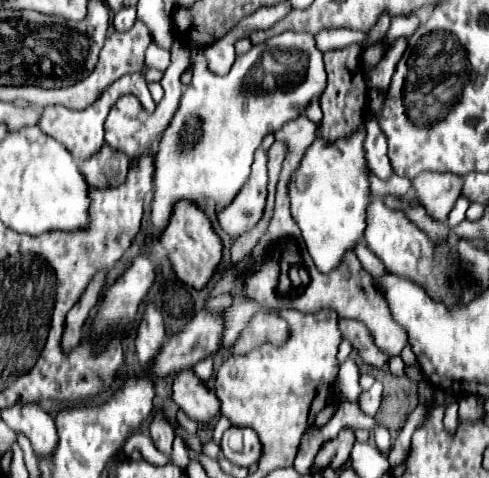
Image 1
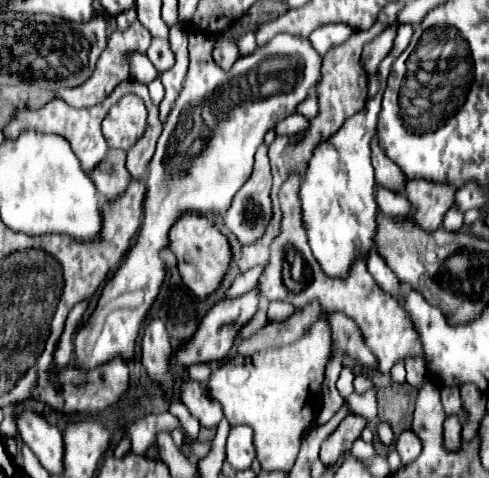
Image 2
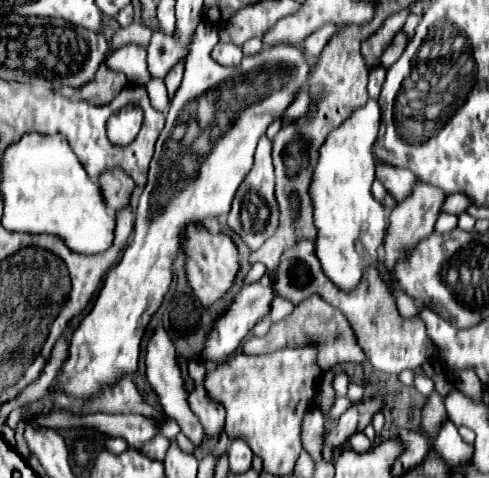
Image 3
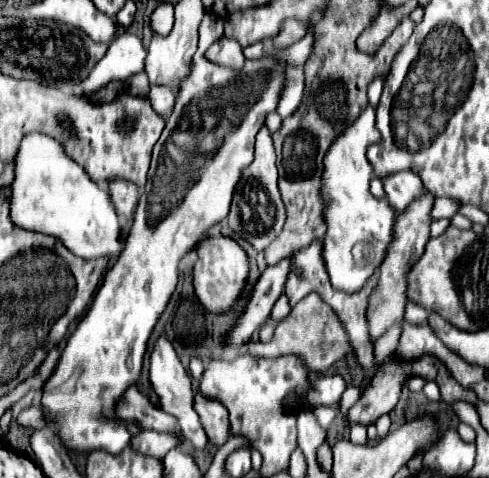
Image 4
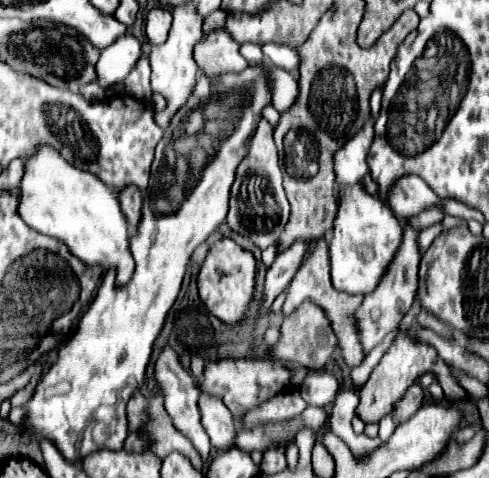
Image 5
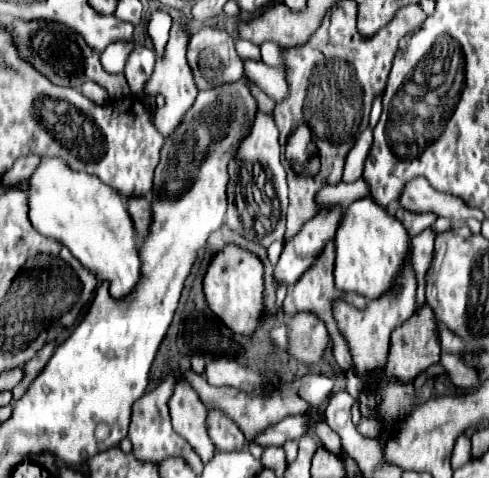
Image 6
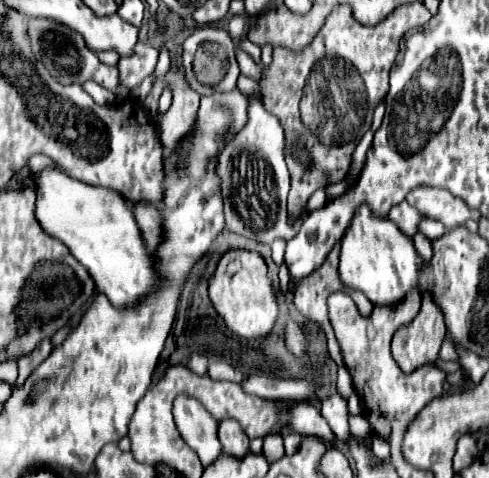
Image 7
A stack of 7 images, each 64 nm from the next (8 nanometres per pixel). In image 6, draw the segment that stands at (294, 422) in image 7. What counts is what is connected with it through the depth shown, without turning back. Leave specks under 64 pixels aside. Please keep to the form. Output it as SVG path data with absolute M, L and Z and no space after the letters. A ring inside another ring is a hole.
M324 422L314 424L314 430L316 430L320 442L324 442L322 446L324 446L328 452L342 456L342 444L340 444L340 438L338 438L338 434L336 434L328 424L324 424Z

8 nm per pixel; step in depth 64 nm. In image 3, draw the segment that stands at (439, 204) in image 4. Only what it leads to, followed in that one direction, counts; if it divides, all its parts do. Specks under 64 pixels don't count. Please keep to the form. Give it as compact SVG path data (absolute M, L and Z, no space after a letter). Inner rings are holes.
M452 194L452 196L446 198L442 212L450 212L450 214L458 216L458 214L466 212L470 206L472 206L472 200L468 196L464 196L464 194Z

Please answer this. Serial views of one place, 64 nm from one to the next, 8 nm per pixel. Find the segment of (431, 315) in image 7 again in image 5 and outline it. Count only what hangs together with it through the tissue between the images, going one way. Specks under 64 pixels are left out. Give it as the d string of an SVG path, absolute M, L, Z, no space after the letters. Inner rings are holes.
M402 334L402 336L396 338L396 342L390 346L390 350L380 360L380 364L370 374L368 382L362 386L362 390L360 390L360 404L356 408L356 416L360 420L364 420L366 424L368 422L378 422L382 416L392 412L394 404L404 396L406 388L410 388L414 384L414 380L420 374L424 374L424 372L434 374L434 378L442 386L448 402L468 402L470 400L470 394L458 384L458 380L454 378L452 370L444 364L444 360L440 360L440 356L436 356L434 348L428 348L426 344L420 344L420 342L414 344L414 342L410 342L408 334Z

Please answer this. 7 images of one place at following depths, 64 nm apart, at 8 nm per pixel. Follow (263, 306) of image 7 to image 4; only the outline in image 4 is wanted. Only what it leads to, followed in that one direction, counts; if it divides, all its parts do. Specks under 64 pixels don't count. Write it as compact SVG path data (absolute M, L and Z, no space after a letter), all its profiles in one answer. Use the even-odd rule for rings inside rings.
M228 236L218 238L204 238L196 244L198 260L194 264L192 276L194 276L194 290L200 300L200 304L208 312L226 312L234 306L236 298L240 296L240 290L248 276L248 258L246 252Z

